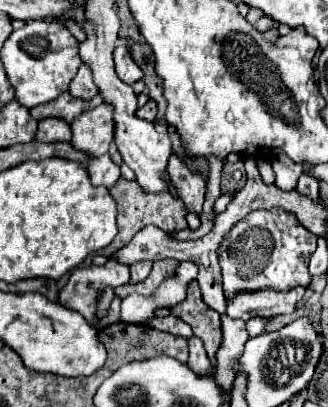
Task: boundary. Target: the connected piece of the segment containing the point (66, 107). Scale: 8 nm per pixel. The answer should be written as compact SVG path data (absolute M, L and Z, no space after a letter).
M65 92L53 102L45 102L41 106L31 108L31 114L37 120L57 116L57 118L63 118L67 122L73 122L73 118L77 118L77 114L81 114L83 110L85 110L85 102L81 102L81 98L73 98L69 92Z

